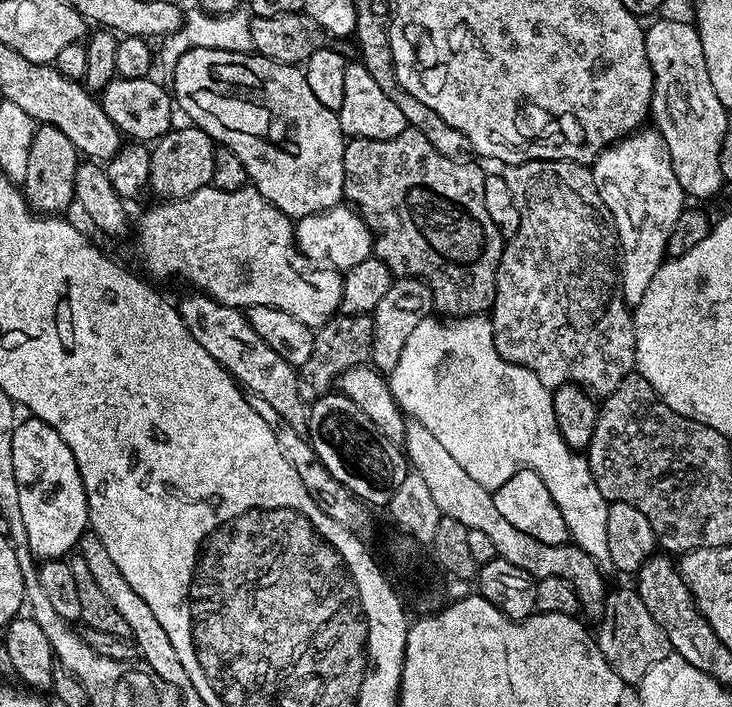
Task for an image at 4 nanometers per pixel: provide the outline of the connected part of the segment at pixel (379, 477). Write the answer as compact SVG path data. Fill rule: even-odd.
M325 394L311 401L306 435L320 464L365 505L387 506L394 498L394 490L402 486L402 478L410 471L401 445L386 438L361 408L345 396Z

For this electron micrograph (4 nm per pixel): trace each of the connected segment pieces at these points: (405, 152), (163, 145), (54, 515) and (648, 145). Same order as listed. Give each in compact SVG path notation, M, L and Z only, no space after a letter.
M410 127L404 128L402 134L398 134L394 138L386 138L385 140L371 140L370 138L357 140L352 138L344 146L344 200L359 212L361 218L366 222L366 226L371 230L374 255L386 264L393 277L418 276L421 280L426 281L432 291L433 305L439 311L441 308L444 311L441 313L448 318L478 316L487 313L494 302L498 262L502 262L506 237L498 230L498 226L494 226L490 213L486 211L485 175L485 169L482 170L478 165L471 164L468 158L438 154L438 150L434 150L434 146L430 146L429 140L423 134L418 134L418 130Z
M173 127L151 145L148 188L161 201L181 200L198 190L209 187L214 174L214 154L217 145L202 129Z
M21 419L12 431L12 453L16 459L14 482L18 482L22 526L26 526L28 549L37 561L58 560L67 557L77 547L89 527L86 490L82 486L74 454L70 454L70 446L62 442L58 430L41 420L27 419Z
M646 129L637 130L605 148L599 158L593 161L591 167L594 182L599 186L599 193L612 214L616 228L617 243L620 247L620 287L623 290L624 301L631 308L641 304L647 287L650 286L654 275L667 259L670 233L679 214L684 212L686 207L686 193L682 190L681 183L678 182L677 174L674 173L665 140L662 139L657 129Z

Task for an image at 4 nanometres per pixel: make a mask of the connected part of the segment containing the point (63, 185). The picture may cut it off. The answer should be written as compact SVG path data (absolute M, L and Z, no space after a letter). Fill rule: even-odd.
M37 124L30 142L30 158L26 158L26 178L22 181L24 200L33 213L45 218L56 218L68 207L73 207L76 198L76 167L82 163L74 142L58 130L58 126Z

